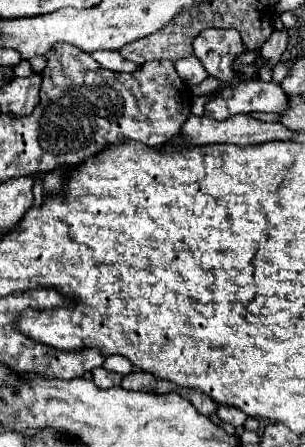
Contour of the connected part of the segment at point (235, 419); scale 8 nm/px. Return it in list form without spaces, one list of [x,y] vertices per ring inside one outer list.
[[[219,406],[217,416],[219,416],[221,420],[229,422],[231,426],[241,426],[241,424],[247,420],[247,416],[245,416],[241,410],[233,408],[233,406]]]

